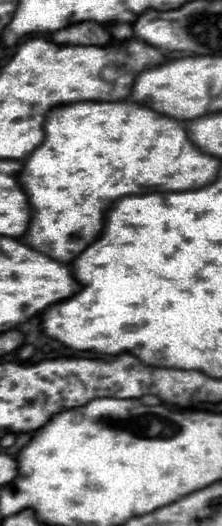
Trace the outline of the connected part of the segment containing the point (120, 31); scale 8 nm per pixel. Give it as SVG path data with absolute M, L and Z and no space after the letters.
M110 24L110 26L106 26L106 28L108 28L110 36L112 36L114 40L118 40L118 42L128 40L128 38L134 38L130 24Z

